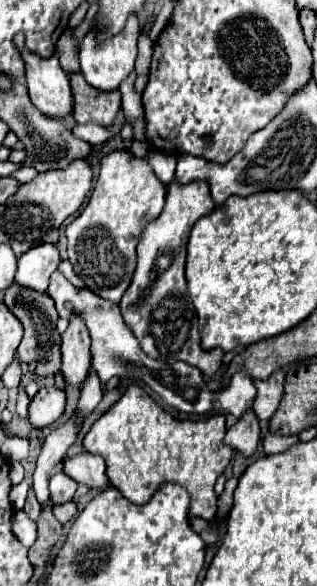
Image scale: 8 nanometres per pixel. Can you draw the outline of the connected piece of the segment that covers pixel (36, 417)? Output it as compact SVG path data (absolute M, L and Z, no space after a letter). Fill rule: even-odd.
M41 387L29 405L29 419L35 427L45 427L57 421L65 411L67 395L59 387Z

